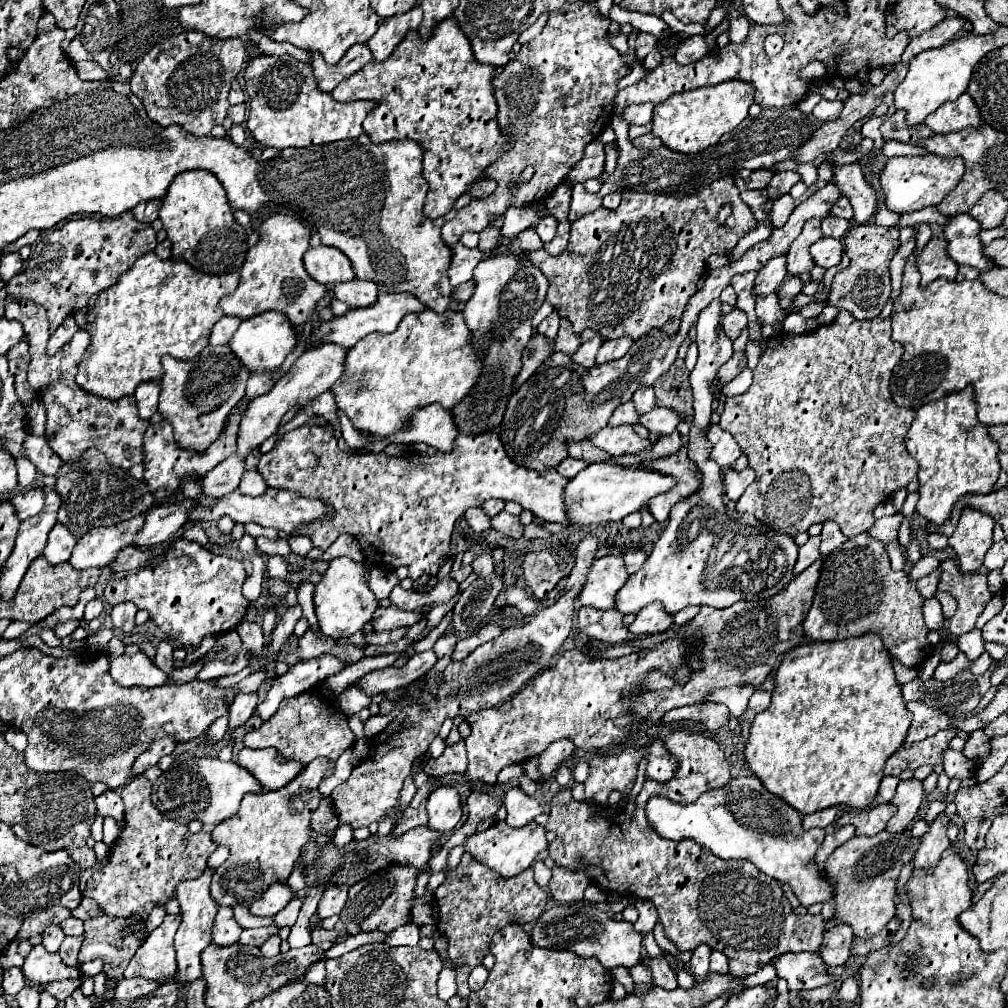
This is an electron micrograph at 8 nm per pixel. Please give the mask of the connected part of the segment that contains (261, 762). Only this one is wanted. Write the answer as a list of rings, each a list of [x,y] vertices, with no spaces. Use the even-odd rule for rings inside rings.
[[[243,749],[237,763],[253,773],[265,791],[285,787],[305,769],[305,765],[297,761],[285,759],[277,749]]]

